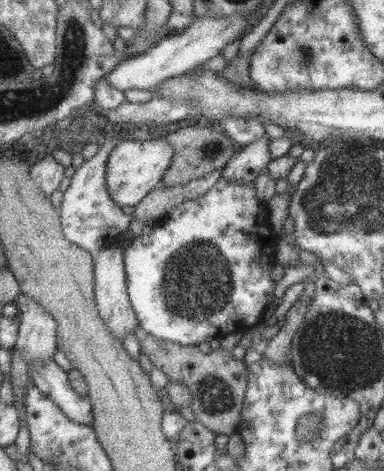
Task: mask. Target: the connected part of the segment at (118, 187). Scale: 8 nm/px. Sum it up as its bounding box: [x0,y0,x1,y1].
[104,131,172,207]

